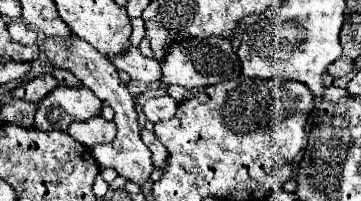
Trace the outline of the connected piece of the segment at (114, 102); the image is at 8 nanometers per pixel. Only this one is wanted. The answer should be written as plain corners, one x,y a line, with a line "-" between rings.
72,34
68,40
64,40
60,36
46,38
44,40
44,54
46,54
46,58
52,66
72,72
86,88
90,88
96,96
100,96
102,102
110,104
110,108
114,110
114,124
118,126
116,140
112,144
98,144
98,146
92,148
92,154
96,158
96,162
100,164
100,168
114,168
120,176
124,176
124,178
128,178
136,184
144,184
150,178
154,166
152,166
150,152
148,152
146,144
140,140
140,128
138,128
138,122
136,122
134,98
130,96
124,82
120,80
116,66
108,64
108,60
104,60
104,56
100,56
96,52
96,48
88,46
76,34

